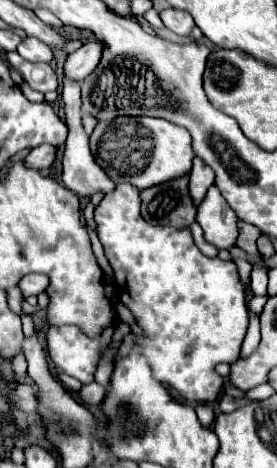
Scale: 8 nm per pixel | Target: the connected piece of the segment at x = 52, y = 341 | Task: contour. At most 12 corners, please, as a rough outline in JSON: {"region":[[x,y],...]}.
{"region":[[51,327],[47,353],[55,367],[91,383],[99,351],[113,327],[99,339],[77,327]]}

